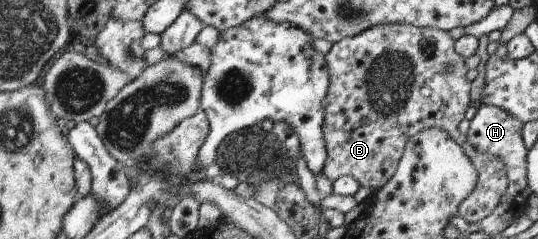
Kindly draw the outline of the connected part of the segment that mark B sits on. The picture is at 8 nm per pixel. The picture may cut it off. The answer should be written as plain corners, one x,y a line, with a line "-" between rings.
394,23
385,25
376,25
371,29
365,30
362,34
355,36
354,38
347,38
343,41
337,42
331,47
331,50
326,54
326,62
329,64
330,74
330,89
325,101
325,140
327,158
322,174
331,182
338,181
340,177
351,176
357,180
360,188
365,189
381,189
394,175
396,174
399,166
399,162
405,154
405,147
407,142
411,141
415,135
421,133
424,129
439,128
446,132
452,140
455,140
459,146
462,146
462,150
465,155
471,160
474,168
479,166
479,190
472,191
469,196
464,198
459,204
457,212
459,217
465,219
470,223
479,223
484,220
493,210
499,205
501,196
507,192
508,176
506,167
503,162
496,158
495,155
489,153
479,152
475,150
473,145
467,142
467,135
461,134
460,130
457,130
459,122
465,118
465,112
467,112
467,106
469,106
469,88
471,84
465,80
465,72
467,68
463,66
463,58
458,54
457,50
453,50
453,44
456,44
454,38
447,31
440,30
434,27
415,27
406,23

